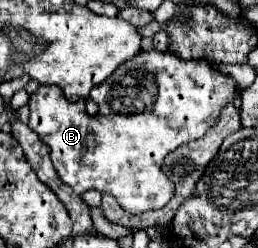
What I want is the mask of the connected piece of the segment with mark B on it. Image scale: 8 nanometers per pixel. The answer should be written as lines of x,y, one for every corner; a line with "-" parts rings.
147,50
119,66
107,82
95,86
91,98
99,110
93,116
89,116
85,102
71,104
59,86
41,84
29,98
29,128
35,130
41,142
51,148
51,160
61,182
71,186
75,194
83,194
91,188
109,192
121,208
131,214
141,214
163,208
175,194
175,184
161,170
163,158
181,144
201,138
217,120
221,106
231,102
235,90
237,82
229,74
215,72
209,62
183,62
173,58
173,54

